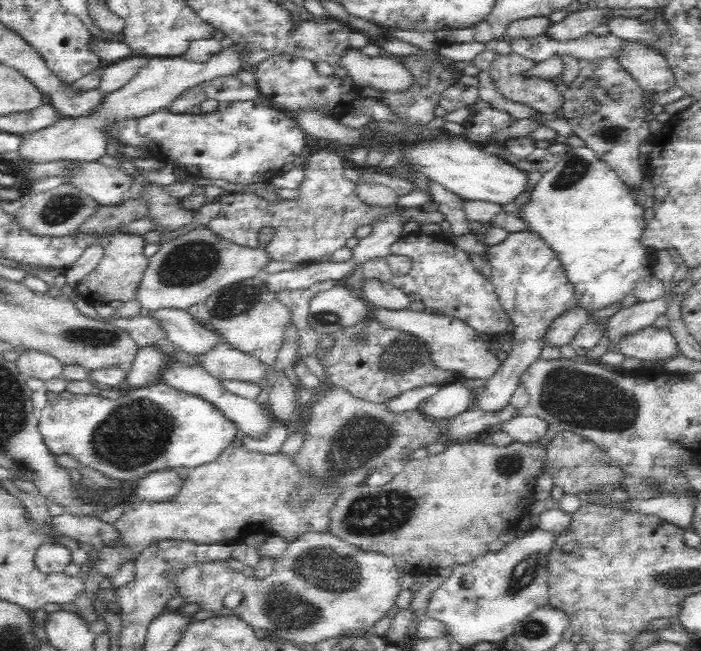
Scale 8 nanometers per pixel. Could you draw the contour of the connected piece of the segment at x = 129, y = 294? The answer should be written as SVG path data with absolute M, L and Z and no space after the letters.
M122 233L102 237L99 242L103 253L96 268L76 284L76 291L87 303L111 302L120 300L128 302L134 300L138 290L140 279L146 270L149 258L144 254L146 239L143 234Z

